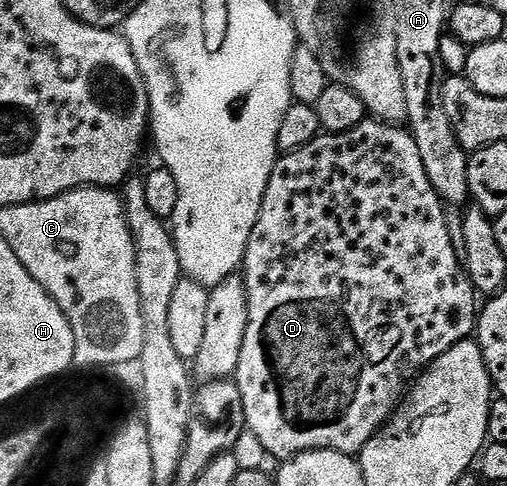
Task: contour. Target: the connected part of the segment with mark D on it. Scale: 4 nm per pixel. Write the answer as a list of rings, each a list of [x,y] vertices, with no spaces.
[[[366,120],[360,122],[351,132],[339,132],[338,134],[318,134],[311,144],[303,144],[303,148],[282,153],[278,157],[275,168],[271,172],[271,180],[267,180],[267,192],[263,192],[263,204],[259,208],[259,220],[255,220],[255,228],[251,228],[251,240],[247,240],[247,252],[243,263],[243,277],[247,296],[249,297],[249,323],[247,324],[247,336],[243,336],[243,352],[239,352],[239,364],[235,375],[236,386],[242,396],[243,412],[245,413],[245,425],[248,433],[253,433],[257,437],[257,442],[269,454],[274,454],[277,460],[293,458],[297,454],[302,454],[308,450],[334,450],[354,456],[360,455],[361,449],[371,440],[377,431],[385,425],[393,416],[394,410],[401,404],[402,398],[407,393],[407,387],[420,375],[425,367],[430,366],[443,352],[447,352],[455,344],[466,341],[477,329],[477,316],[479,313],[479,295],[473,289],[462,259],[459,257],[459,250],[453,247],[455,234],[449,231],[449,222],[445,219],[447,207],[441,201],[441,197],[431,188],[431,180],[427,180],[427,168],[423,168],[423,160],[419,156],[419,147],[416,146],[412,134],[404,125],[391,122],[379,122],[376,120]]]

